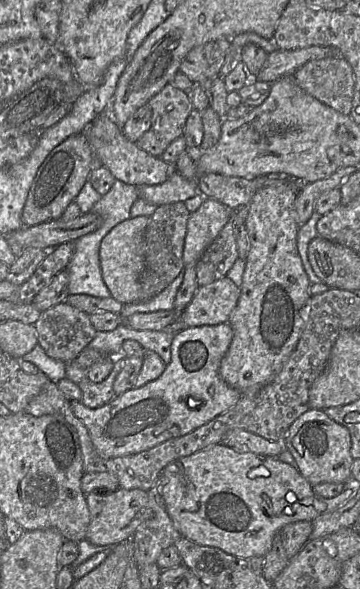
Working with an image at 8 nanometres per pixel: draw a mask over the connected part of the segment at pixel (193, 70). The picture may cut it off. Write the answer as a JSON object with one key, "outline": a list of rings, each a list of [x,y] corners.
{"outline":[[[221,38],[196,46],[182,61],[179,71],[193,83],[218,75],[226,55],[232,47],[231,39]]]}

